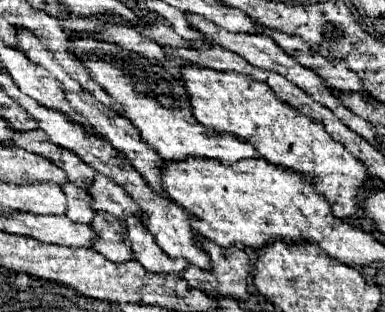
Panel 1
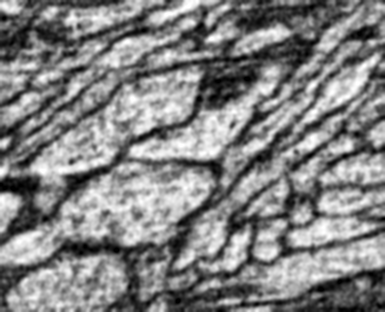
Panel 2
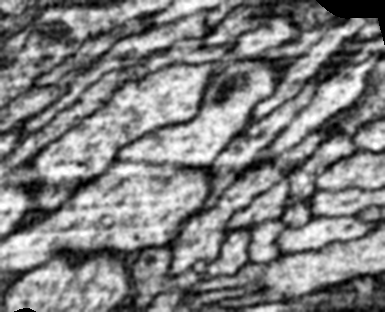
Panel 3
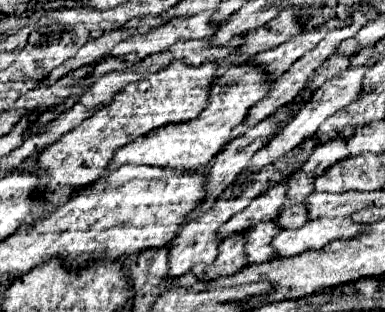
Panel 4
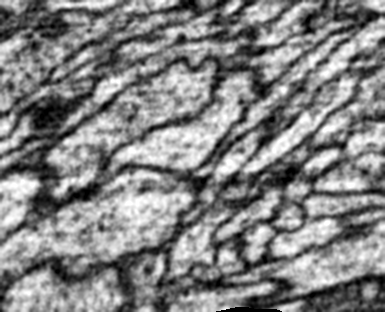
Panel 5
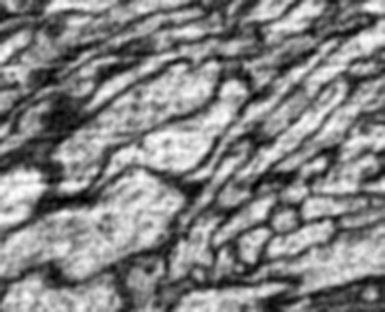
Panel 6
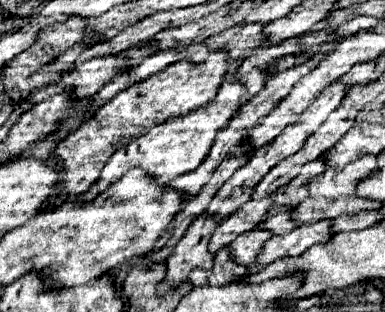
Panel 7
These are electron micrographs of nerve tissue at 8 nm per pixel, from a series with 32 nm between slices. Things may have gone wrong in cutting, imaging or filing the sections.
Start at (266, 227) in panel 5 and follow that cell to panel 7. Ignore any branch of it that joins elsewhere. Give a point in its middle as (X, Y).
(245, 249)

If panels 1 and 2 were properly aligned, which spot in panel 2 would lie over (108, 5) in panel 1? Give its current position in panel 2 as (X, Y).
(276, 5)

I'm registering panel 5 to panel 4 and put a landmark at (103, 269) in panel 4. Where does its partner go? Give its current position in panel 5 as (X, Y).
(103, 269)

